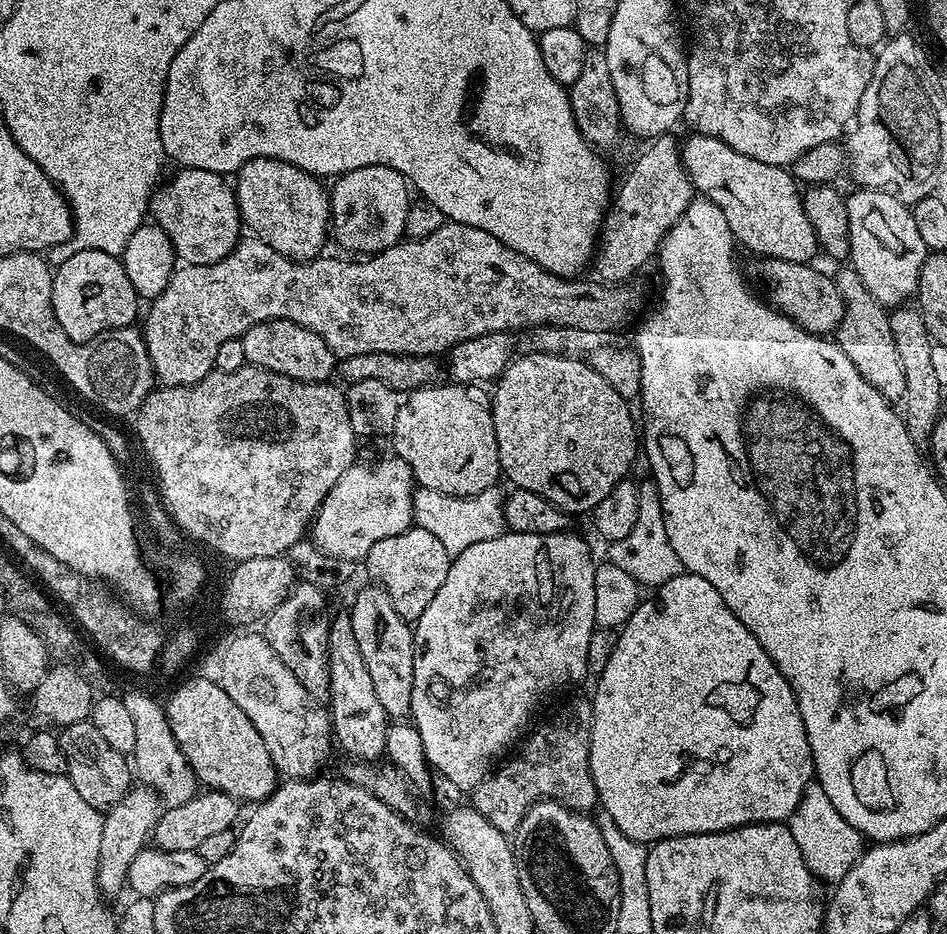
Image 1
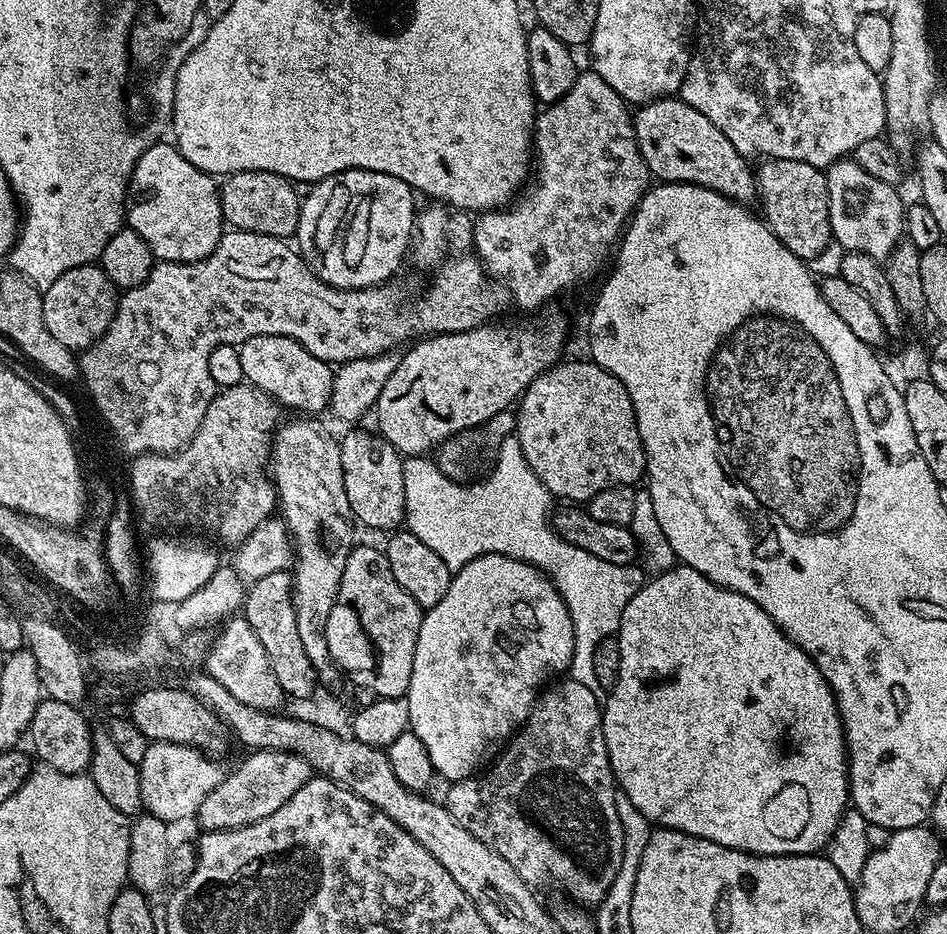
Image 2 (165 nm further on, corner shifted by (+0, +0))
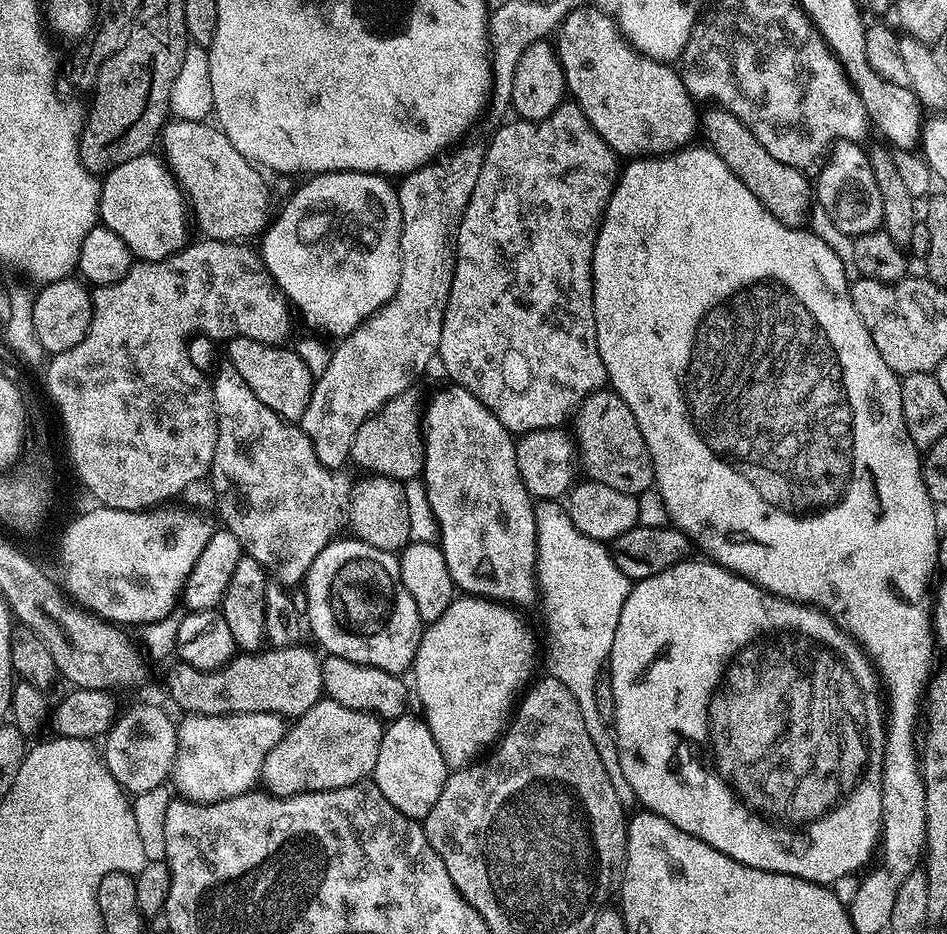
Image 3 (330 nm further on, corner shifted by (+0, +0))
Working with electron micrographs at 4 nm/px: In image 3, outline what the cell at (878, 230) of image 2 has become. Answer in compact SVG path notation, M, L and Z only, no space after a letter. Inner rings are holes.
M855 140L836 141L823 161L820 177L814 180L815 203L824 208L830 222L850 238L877 231L884 223L882 194L878 194L878 182L874 182L868 152L860 147Z

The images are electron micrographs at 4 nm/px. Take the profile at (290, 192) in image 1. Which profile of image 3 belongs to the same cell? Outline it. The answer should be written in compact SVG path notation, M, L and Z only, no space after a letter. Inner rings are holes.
M176 118L165 123L162 144L163 140L163 159L172 169L176 180L184 190L191 215L194 217L195 227L197 224L204 231L201 233L207 239L248 242L251 241L251 236L259 237L267 229L274 207L272 208L272 196L268 193L268 184L264 181L265 173L251 160L238 154L238 150L234 150L234 146L230 142L230 138L226 138L226 134L220 131L215 123Z

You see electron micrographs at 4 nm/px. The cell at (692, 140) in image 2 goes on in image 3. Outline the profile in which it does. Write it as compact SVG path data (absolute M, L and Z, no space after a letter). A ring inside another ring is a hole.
M592 6L576 8L568 15L560 24L558 31L554 36L554 47L556 56L560 60L560 65L564 71L564 87L567 95L582 110L582 114L586 114L586 118L590 122L590 126L594 126L594 130L598 134L602 134L605 142L612 147L617 157L620 158L651 158L654 156L667 156L670 152L678 152L681 148L687 148L693 143L692 140L698 136L698 112L696 116L697 101L693 100L691 94L686 90L684 79L680 77L679 71L671 63L661 62L659 60L651 60L634 50L625 39L620 37L618 28L614 25L611 15L600 12Z

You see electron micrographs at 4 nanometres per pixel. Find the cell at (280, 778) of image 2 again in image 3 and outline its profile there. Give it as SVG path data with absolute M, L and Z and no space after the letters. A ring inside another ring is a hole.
M321 698L306 714L295 717L296 724L285 731L283 738L266 754L260 767L259 783L269 796L296 796L299 792L338 790L342 786L367 781L375 773L378 746L382 746L385 725L369 712L350 710L338 702Z

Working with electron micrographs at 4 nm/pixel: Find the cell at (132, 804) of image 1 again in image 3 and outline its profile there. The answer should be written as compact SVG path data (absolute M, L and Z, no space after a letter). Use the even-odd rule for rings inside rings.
M188 714L183 717L184 721L179 721L176 724L176 752L173 754L173 762L170 771L170 784L175 791L179 793L183 799L193 800L196 804L213 804L219 800L226 798L234 798L241 796L244 792L253 791L257 787L258 779L260 777L260 767L266 758L269 750L275 746L276 743L283 738L286 731L286 724L283 719L274 714L230 714L229 716L199 716L197 714Z

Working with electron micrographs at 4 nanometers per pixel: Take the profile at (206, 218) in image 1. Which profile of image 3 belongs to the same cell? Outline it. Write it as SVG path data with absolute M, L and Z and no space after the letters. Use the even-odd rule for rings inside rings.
M145 154L114 166L103 177L99 223L114 230L137 261L165 260L189 243L190 205L167 163L159 155Z

